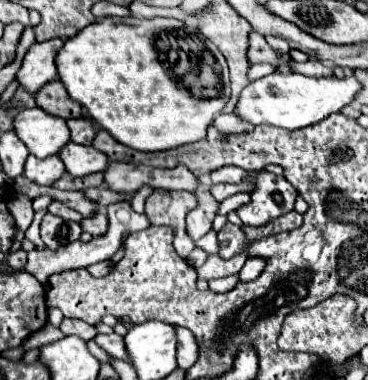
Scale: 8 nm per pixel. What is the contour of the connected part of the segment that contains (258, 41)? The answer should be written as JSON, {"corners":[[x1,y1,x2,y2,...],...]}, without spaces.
{"corners":[[252,31,250,33,250,49,248,49,248,57,250,57,250,63,270,63,270,65,276,65,276,67,284,67,288,61,290,61,290,53,282,55,278,53,276,49,272,49,266,39]]}

